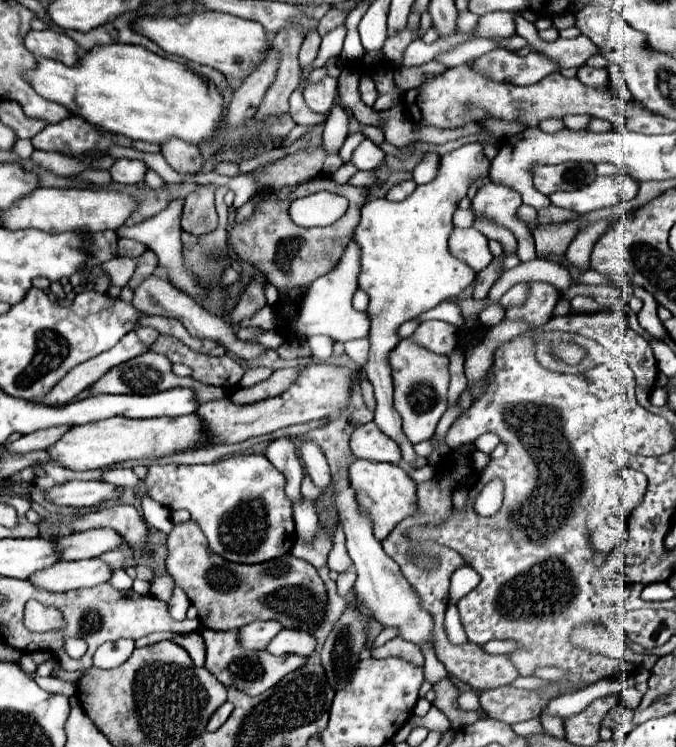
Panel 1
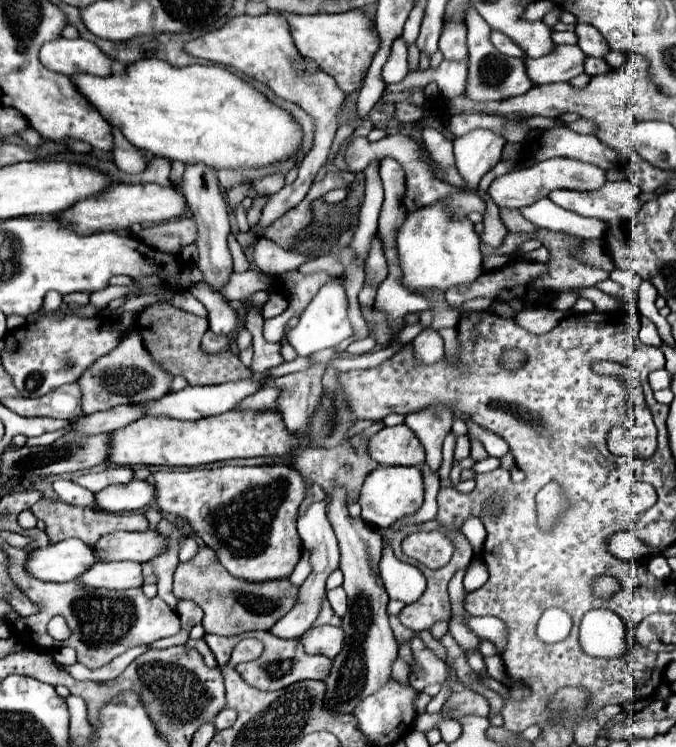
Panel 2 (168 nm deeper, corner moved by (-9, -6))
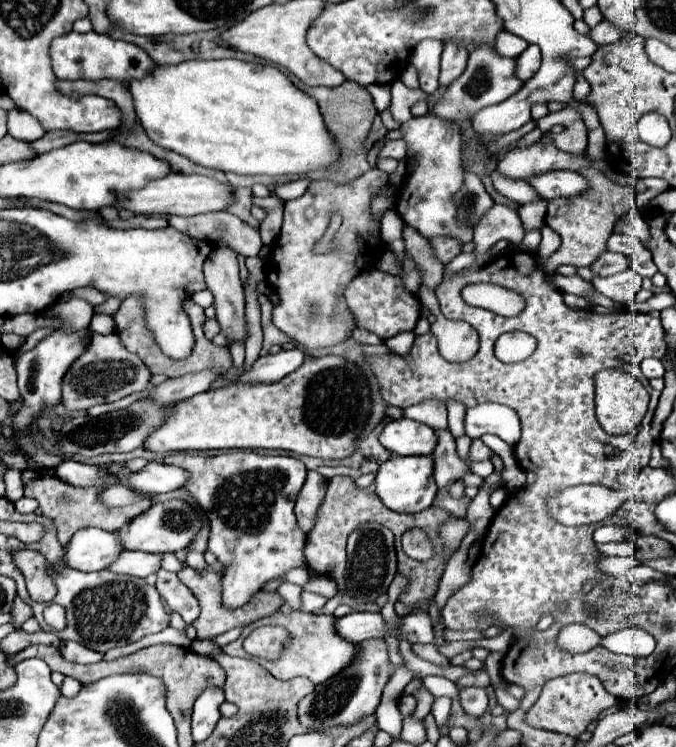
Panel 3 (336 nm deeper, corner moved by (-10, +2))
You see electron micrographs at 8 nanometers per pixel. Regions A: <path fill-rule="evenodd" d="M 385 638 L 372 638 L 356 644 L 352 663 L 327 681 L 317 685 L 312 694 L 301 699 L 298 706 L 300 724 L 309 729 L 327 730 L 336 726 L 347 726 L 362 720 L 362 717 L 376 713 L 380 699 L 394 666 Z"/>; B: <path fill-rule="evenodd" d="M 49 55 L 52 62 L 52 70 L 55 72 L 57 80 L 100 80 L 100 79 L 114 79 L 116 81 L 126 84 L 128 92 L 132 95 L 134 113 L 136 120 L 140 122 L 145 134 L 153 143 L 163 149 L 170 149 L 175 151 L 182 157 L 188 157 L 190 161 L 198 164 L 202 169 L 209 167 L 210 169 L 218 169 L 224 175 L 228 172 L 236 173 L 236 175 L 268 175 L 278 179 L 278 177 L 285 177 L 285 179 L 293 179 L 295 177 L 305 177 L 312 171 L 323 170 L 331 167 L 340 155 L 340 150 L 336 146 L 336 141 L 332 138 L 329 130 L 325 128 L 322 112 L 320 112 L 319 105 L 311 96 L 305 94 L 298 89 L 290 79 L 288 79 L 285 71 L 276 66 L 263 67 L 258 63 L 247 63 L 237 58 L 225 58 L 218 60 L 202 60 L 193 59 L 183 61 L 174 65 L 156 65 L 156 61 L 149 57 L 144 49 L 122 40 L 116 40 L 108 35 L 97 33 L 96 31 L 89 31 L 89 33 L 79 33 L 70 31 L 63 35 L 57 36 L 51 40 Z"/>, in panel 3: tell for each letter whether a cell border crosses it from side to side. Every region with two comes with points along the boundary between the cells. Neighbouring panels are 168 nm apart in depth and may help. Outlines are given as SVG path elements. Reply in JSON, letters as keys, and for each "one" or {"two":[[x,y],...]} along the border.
{"A":"one","B":{"two":[[156,66],[141,78],[132,79],[126,84]]}}

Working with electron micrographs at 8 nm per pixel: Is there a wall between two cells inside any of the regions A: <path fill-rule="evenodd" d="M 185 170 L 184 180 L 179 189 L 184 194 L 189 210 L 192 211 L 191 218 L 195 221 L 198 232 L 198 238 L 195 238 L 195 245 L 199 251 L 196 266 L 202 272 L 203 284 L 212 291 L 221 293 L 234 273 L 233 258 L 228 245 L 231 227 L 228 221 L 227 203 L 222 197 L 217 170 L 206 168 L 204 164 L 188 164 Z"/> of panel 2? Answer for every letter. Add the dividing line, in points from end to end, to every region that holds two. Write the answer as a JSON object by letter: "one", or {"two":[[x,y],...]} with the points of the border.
{"A":"one"}

